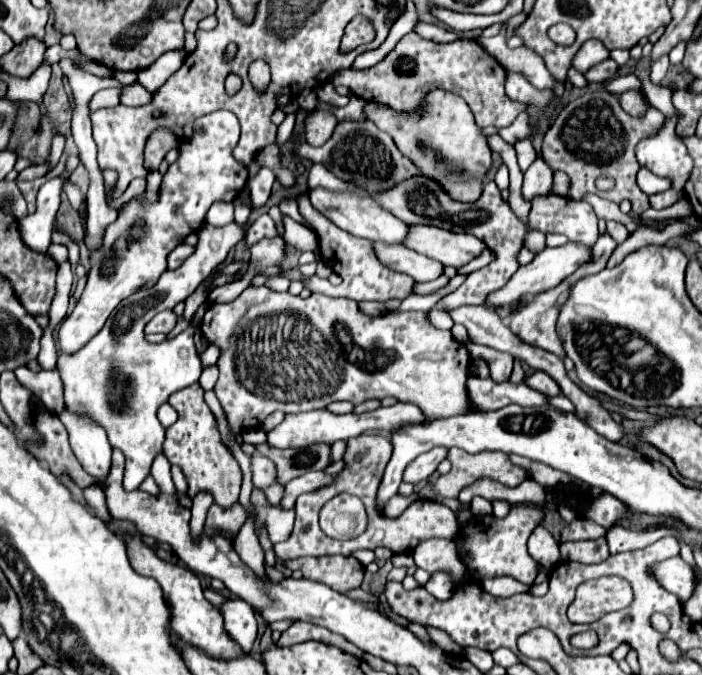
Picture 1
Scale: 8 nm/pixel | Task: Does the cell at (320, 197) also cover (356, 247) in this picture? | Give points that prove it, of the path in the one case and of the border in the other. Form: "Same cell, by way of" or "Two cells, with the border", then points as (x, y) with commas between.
Two cells, with the border (307, 193), (312, 206), (328, 218), (333, 225), (339, 226), (342, 230), (358, 238), (363, 238), (373, 243)

